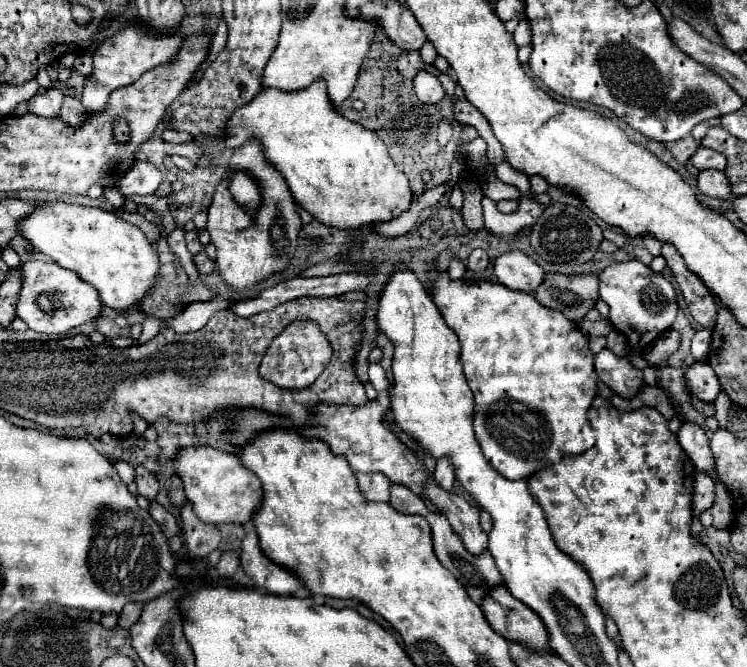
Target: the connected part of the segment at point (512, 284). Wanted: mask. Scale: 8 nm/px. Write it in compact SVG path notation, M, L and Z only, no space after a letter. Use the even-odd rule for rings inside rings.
M512 251L512 253L506 253L496 259L494 275L496 275L498 283L506 285L512 291L532 293L540 287L546 273L540 265L536 265L522 251Z

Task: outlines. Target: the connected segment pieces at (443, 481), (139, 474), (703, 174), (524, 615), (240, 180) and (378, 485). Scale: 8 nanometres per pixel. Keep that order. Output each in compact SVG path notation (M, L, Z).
M442 457L436 461L436 469L434 469L434 477L436 481L440 483L442 489L452 489L454 485L454 479L456 479L456 473L454 473L454 465L448 457Z
M139 466L135 469L135 483L137 485L138 494L154 501L156 495L160 491L159 482L155 474L149 472L143 466Z
M700 171L698 175L700 193L716 199L730 199L730 185L722 171Z
M504 583L494 587L482 601L486 621L506 641L518 641L534 651L548 651L548 633L544 623L522 601L514 599Z
M234 173L230 191L234 193L236 201L244 205L250 213L254 213L260 207L260 189L248 173Z
M356 473L356 479L360 483L360 491L370 499L370 501L384 501L388 503L390 501L390 481L380 475L380 473Z

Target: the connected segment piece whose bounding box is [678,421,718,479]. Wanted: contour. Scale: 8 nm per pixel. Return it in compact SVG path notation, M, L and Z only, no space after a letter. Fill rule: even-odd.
M684 421L680 427L680 433L678 433L678 441L680 441L682 449L686 451L686 455L690 457L696 471L710 475L712 479L718 479L716 463L714 463L710 445L708 445L708 437L696 423Z

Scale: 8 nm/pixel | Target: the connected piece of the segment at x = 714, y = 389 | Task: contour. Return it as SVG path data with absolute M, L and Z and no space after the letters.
M700 359L690 369L686 369L684 371L684 381L686 381L688 393L696 395L702 401L712 403L718 397L720 383L718 383L718 377L716 377L714 369L708 365L706 359Z

